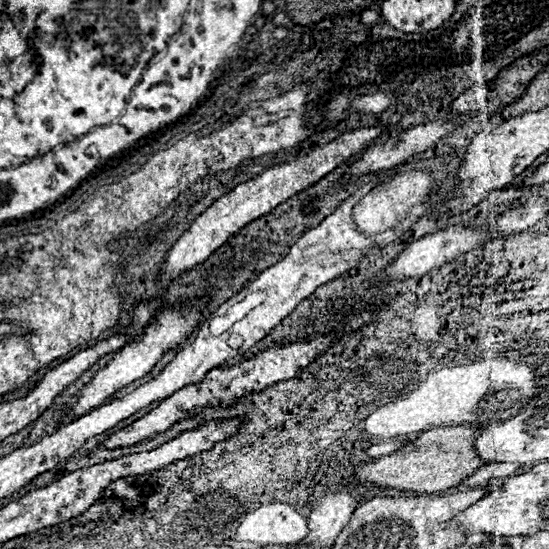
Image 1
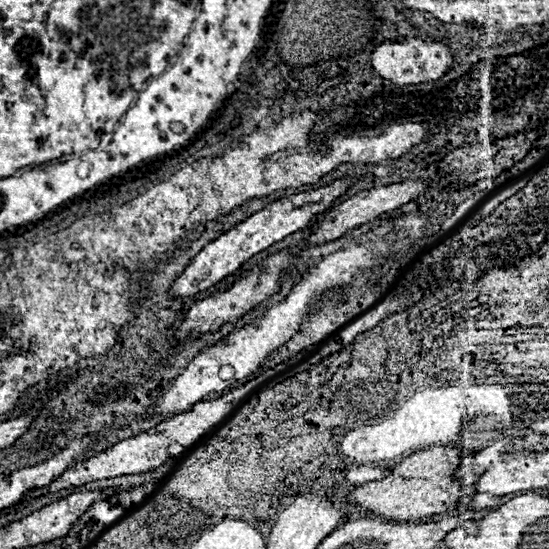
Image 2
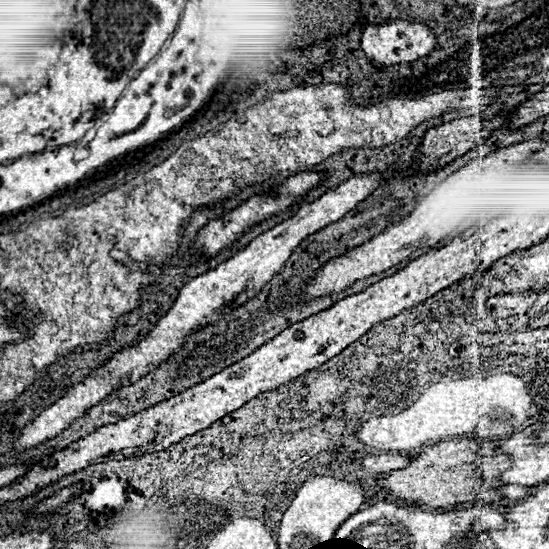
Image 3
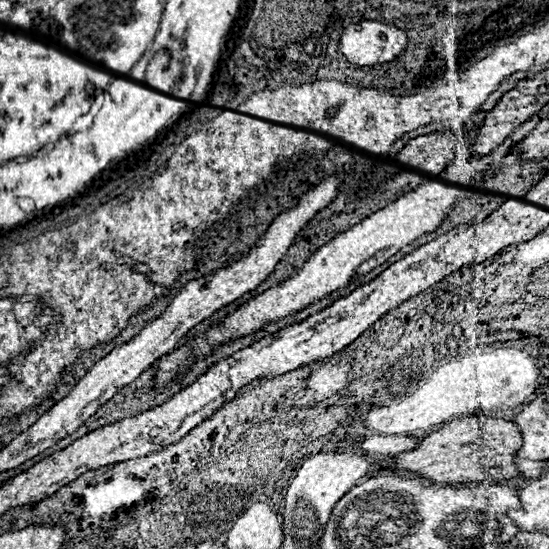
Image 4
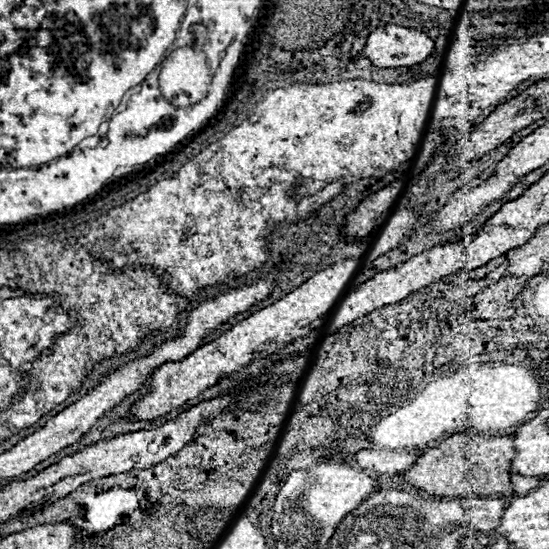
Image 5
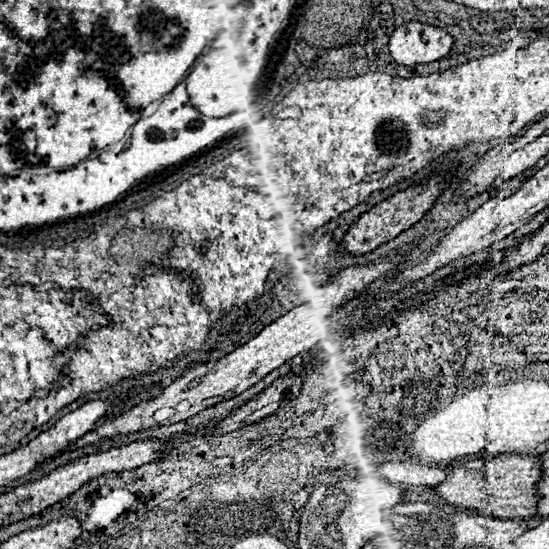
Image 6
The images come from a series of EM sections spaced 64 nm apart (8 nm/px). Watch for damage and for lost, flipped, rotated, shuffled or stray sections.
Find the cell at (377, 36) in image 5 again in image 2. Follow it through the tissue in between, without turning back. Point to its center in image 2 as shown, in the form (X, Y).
(410, 62)

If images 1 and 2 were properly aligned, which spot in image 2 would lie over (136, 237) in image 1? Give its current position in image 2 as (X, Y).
(124, 266)

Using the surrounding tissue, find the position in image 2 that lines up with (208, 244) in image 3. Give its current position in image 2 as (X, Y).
(211, 268)

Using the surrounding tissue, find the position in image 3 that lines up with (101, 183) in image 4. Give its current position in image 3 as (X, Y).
(99, 181)

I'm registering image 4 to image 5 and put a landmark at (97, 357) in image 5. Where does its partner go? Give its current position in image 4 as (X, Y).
(91, 351)

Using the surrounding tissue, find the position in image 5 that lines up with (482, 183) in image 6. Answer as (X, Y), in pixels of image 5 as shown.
(444, 172)

